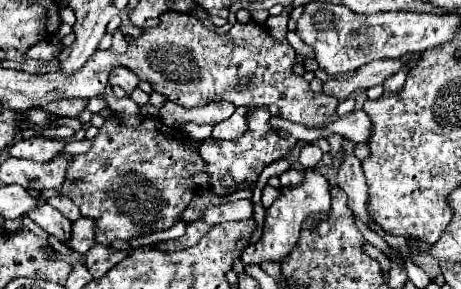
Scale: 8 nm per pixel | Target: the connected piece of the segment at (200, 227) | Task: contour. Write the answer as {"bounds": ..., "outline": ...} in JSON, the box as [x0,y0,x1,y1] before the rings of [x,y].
{"bounds":[161,218,209,250],"outline":[[[201,218],[199,220],[195,220],[195,222],[189,222],[187,224],[187,232],[179,238],[179,240],[173,240],[173,242],[163,242],[161,244],[161,248],[163,250],[175,250],[175,248],[179,248],[179,250],[183,250],[183,248],[189,248],[189,246],[195,246],[201,238],[203,238],[203,234],[205,232],[209,232],[209,224],[205,224]]]}

